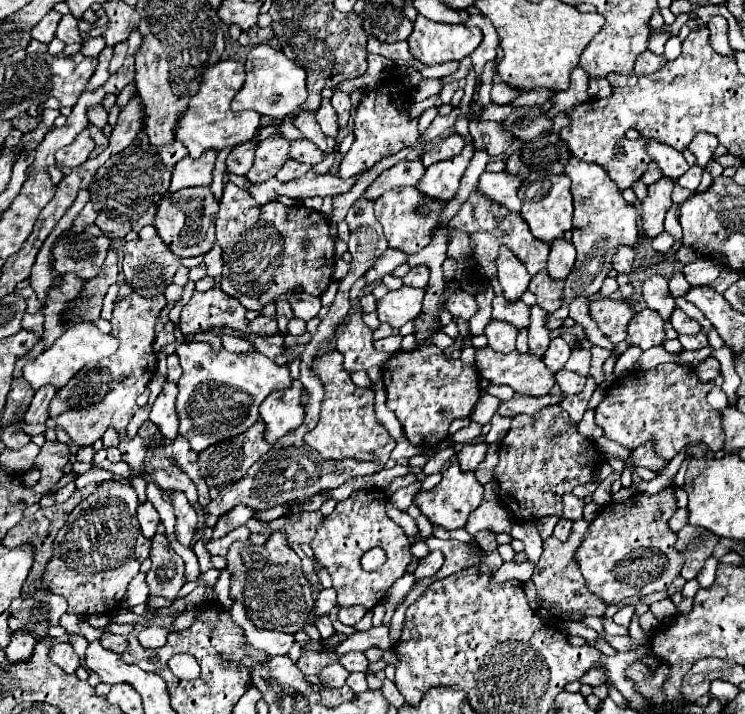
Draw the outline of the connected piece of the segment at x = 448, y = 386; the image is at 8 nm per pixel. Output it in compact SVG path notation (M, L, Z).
M421 314L415 324L417 348L413 352L391 354L385 362L383 382L387 388L387 408L397 416L407 440L415 446L437 446L447 438L449 424L455 418L471 416L473 406L481 396L481 376L473 364L453 360L433 344L433 334L439 330L439 316Z

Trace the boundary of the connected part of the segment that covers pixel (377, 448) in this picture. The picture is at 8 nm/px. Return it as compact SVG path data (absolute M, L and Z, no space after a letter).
M327 350L317 358L317 376L323 382L325 398L321 406L321 420L315 430L305 436L305 444L315 448L327 460L367 460L367 462L381 462L385 464L395 448L395 440L389 436L385 426L377 420L373 410L373 390L371 388L357 388L353 386L347 370L343 368L341 352Z

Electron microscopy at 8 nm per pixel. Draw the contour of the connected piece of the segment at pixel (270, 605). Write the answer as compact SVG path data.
M273 532L261 546L251 542L233 542L227 554L231 576L231 598L243 602L249 620L263 630L279 630L295 634L303 630L309 612L315 606L313 590L303 576L301 558L287 546L285 532Z

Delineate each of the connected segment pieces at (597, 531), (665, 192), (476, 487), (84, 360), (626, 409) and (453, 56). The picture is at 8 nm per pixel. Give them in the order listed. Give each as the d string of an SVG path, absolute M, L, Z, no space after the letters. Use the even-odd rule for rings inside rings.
M661 490L655 496L637 492L623 504L611 502L609 506L605 506L599 512L599 516L589 524L589 530L575 552L575 560L579 564L579 570L585 578L585 586L589 588L589 592L599 596L605 604L617 604L631 596L641 598L641 596L647 596L657 590L667 590L683 568L683 556L675 550L677 534L673 534L667 524L673 512L675 512L675 496L671 490ZM659 510L663 514L661 514L661 518L655 518L655 514Z
M661 178L651 184L647 190L647 198L641 202L641 222L643 222L643 236L655 238L663 232L663 220L667 210L671 208L671 192L675 182L671 178Z
M451 462L447 474L443 474L441 482L433 490L423 490L423 492L415 494L415 498L413 498L413 504L417 504L421 514L425 514L431 524L441 526L445 530L465 528L469 514L475 508L479 508L481 502L483 502L483 486L477 482L473 472L463 472L457 462Z
M81 322L77 326L67 328L63 332L63 336L59 336L49 350L45 350L35 360L27 362L25 368L23 368L23 376L33 386L33 390L39 390L41 386L47 386L47 384L51 384L55 388L63 388L85 364L97 362L97 360L101 360L105 356L111 356L117 350L117 346L119 346L117 338L113 338L111 334L103 334L91 322Z
M675 362L659 364L657 368L645 370L645 372L643 370L633 370L627 376L617 378L607 388L607 394L605 394L603 402L595 410L595 420L605 430L607 438L619 442L621 446L625 446L629 450L635 450L637 446L653 440L657 454L665 460L671 460L689 442L703 442L713 452L719 452L725 446L725 432L721 428L721 412L713 410L705 400L707 392L711 388L713 388L711 382L707 382L707 384L699 382L699 378L697 378L697 374L691 366L679 366Z
M417 16L413 32L409 36L409 52L423 64L443 64L451 60L463 60L481 42L479 28L467 28L463 24L439 24L425 16Z

